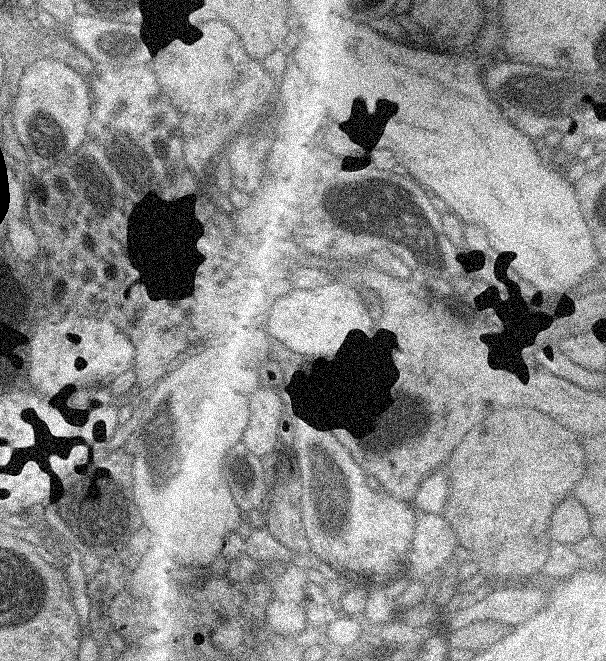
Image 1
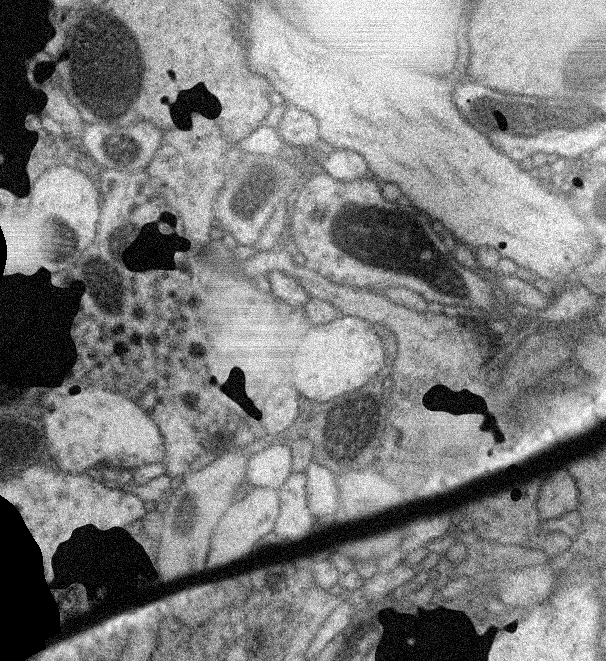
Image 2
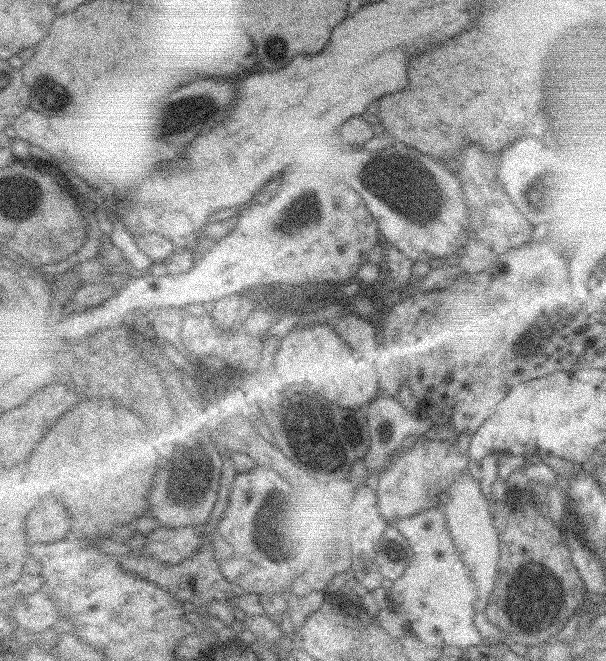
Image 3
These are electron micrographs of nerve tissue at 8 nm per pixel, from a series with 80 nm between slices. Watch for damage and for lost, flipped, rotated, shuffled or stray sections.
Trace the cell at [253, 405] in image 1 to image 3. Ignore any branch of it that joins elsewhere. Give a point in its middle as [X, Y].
[367, 524]

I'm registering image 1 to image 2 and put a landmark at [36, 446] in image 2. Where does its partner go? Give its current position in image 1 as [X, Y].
[10, 378]

